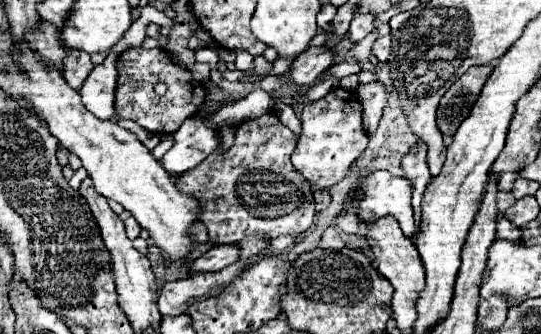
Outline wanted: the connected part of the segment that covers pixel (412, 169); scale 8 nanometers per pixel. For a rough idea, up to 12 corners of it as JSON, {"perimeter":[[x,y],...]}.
{"perimeter":[[422,141],[402,159],[412,181],[416,233],[421,221],[422,195],[432,181],[426,165],[428,147]]}

